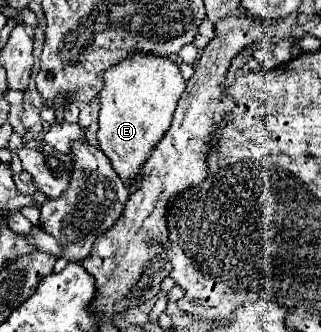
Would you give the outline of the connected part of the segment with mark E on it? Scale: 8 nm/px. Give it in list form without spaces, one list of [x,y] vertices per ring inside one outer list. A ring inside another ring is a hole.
[[[136,54],[136,56],[128,56],[126,60],[122,60],[120,64],[108,68],[104,72],[104,88],[98,96],[100,100],[100,130],[98,130],[98,146],[100,150],[110,158],[112,168],[116,170],[116,174],[122,178],[124,184],[136,184],[142,180],[144,176],[144,164],[150,158],[150,152],[154,150],[154,146],[162,140],[162,136],[168,132],[170,124],[172,124],[172,116],[178,104],[178,98],[182,96],[186,82],[180,76],[178,66],[170,60],[170,58],[160,58],[160,56],[146,56],[146,54]]]

